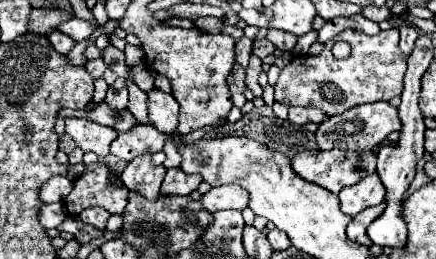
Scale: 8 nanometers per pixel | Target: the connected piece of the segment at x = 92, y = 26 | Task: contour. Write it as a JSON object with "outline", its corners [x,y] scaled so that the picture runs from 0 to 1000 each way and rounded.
{"outline":[[[163,69],[154,93],[144,93],[144,100],[131,100],[126,116],[135,116],[135,124],[149,124],[154,139],[163,139],[167,154],[177,154],[177,162],[190,162],[190,154],[200,154],[218,116],[227,108],[227,93],[222,93],[222,77],[190,77],[190,69]]]}

